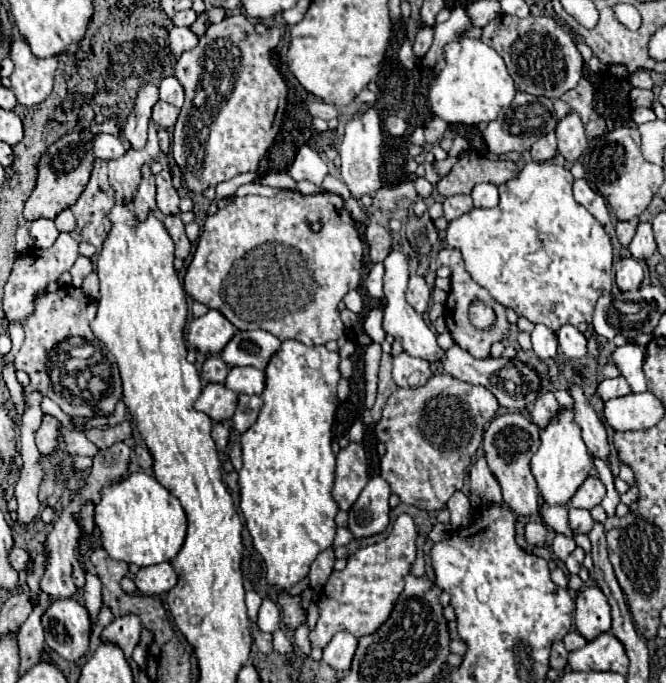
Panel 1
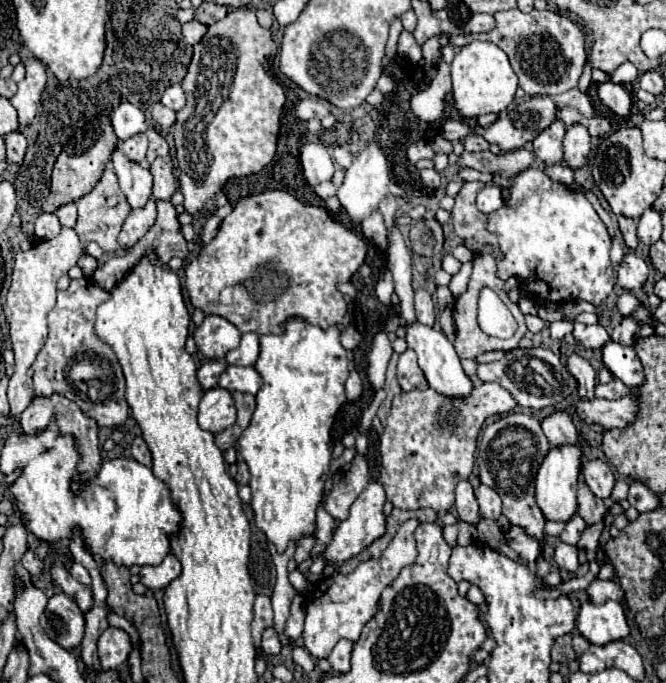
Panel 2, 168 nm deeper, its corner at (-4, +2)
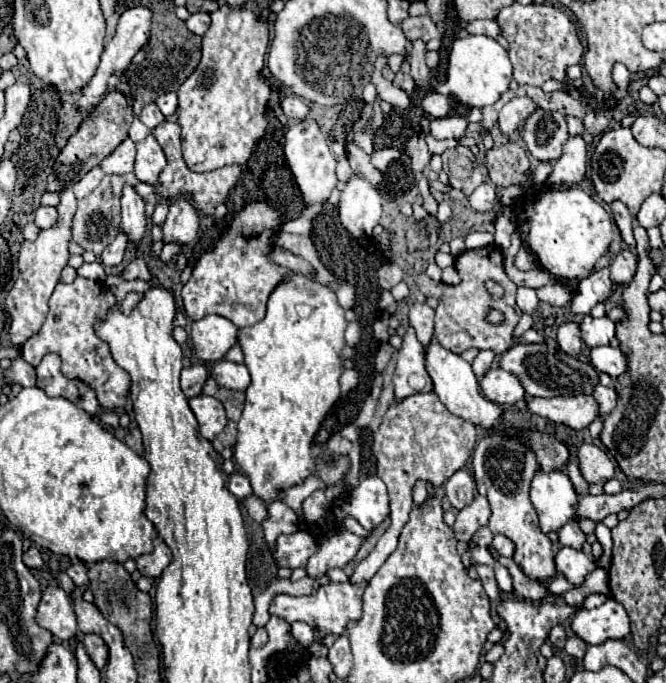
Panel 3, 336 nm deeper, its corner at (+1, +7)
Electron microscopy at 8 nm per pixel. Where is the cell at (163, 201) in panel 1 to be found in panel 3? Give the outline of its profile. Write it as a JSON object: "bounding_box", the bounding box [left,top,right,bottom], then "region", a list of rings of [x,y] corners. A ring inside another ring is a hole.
{"bounding_box":[135,134,167,186],"region":[[[147,134],[143,142],[137,142],[137,160],[135,160],[137,180],[157,186],[157,176],[165,168],[165,164],[167,164],[165,154],[153,134]]]}

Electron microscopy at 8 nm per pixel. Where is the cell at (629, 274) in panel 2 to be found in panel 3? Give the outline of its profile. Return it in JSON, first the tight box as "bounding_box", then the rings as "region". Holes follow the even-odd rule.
{"bounding_box":[611,250,637,284],"region":[[[621,250],[611,266],[611,280],[617,282],[617,284],[629,284],[635,276],[635,270],[637,270],[637,256],[631,252],[631,250]]]}

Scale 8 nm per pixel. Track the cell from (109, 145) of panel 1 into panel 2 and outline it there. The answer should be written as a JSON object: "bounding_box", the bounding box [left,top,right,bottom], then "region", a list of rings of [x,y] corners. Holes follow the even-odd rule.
{"bounding_box":[112,149,152,209],"region":[[[114,149],[112,165],[114,165],[114,171],[118,175],[120,187],[122,187],[124,195],[128,197],[128,203],[132,205],[132,209],[142,207],[152,195],[150,169],[140,165],[140,163],[126,161],[126,157],[122,157],[120,149]]]}

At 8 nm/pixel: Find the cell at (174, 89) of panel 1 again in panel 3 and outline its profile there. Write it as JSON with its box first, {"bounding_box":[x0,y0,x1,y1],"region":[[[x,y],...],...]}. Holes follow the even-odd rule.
{"bounding_box":[155,92,177,116],"region":[[[169,92],[169,94],[163,94],[155,100],[155,104],[159,106],[159,110],[165,114],[165,116],[171,116],[175,114],[177,110],[177,94],[175,92]]]}

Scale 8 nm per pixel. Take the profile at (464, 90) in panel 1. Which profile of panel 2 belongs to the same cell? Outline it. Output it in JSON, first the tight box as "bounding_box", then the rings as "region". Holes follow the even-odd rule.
{"bounding_box":[450,41,518,117],"region":[[[472,41],[464,45],[454,61],[450,63],[452,69],[452,101],[454,109],[462,117],[480,117],[484,113],[500,113],[512,101],[518,87],[518,77],[512,71],[506,53],[488,41]]]}

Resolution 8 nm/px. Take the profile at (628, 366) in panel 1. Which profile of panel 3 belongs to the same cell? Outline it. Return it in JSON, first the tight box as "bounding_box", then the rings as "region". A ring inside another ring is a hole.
{"bounding_box":[589,346,627,380],"region":[[[611,346],[591,348],[589,360],[599,372],[609,374],[613,380],[627,370],[627,358],[619,348],[611,348]]]}

